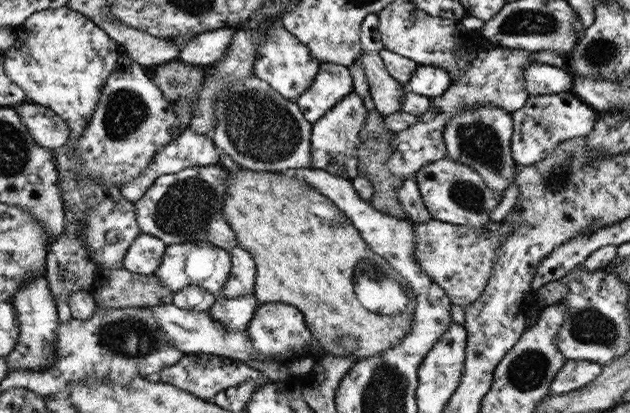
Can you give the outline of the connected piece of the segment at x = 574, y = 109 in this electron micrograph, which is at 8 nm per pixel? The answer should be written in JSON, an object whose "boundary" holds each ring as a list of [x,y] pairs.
{"boundary":[[[572,91],[552,95],[530,95],[525,106],[511,113],[514,136],[511,141],[512,156],[520,168],[537,164],[566,140],[587,136],[594,130],[599,113]]]}

